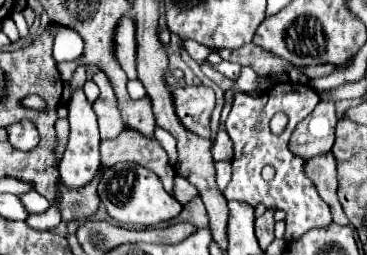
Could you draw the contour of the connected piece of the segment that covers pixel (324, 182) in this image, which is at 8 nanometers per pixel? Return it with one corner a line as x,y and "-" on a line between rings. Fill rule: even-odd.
326,153
320,157
312,157
310,161
306,161
306,173
316,183
316,189
322,195
322,199
330,205
333,222
338,225
348,225
349,220
336,197
336,159
334,155

